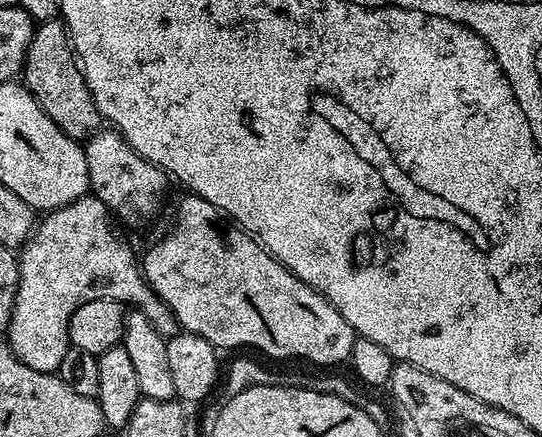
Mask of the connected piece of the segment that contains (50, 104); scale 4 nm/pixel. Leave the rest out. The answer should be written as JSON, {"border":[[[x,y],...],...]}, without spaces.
{"border":[[[61,18],[47,19],[35,26],[20,79],[36,97],[44,113],[48,113],[48,117],[56,121],[58,128],[68,133],[68,137],[85,141],[99,130],[100,116],[96,109],[96,101],[84,81],[82,68],[78,65],[74,48],[70,46],[70,33]]]}

